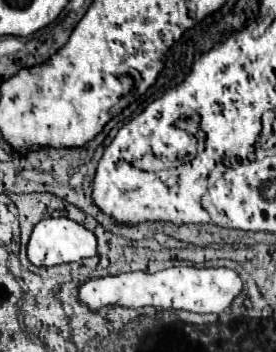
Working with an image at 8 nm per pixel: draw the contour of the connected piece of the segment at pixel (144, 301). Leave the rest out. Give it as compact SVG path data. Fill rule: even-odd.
M179 266L167 268L157 274L145 272L131 272L131 274L117 274L107 278L87 280L79 290L79 300L87 304L91 310L99 310L103 306L127 306L127 308L173 308L173 310L189 310L189 312L225 312L233 298L243 290L243 282L237 272L231 268L193 268L193 266Z

